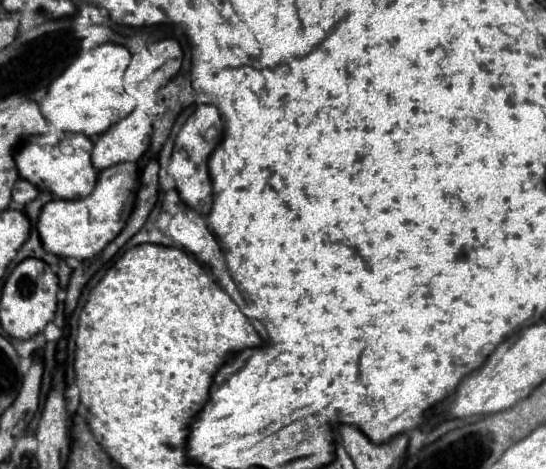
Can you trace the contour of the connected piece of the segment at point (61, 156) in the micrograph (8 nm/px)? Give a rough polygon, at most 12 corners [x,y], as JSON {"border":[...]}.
{"border":[[50,131],[16,153],[22,179],[60,199],[92,193],[92,139]]}

